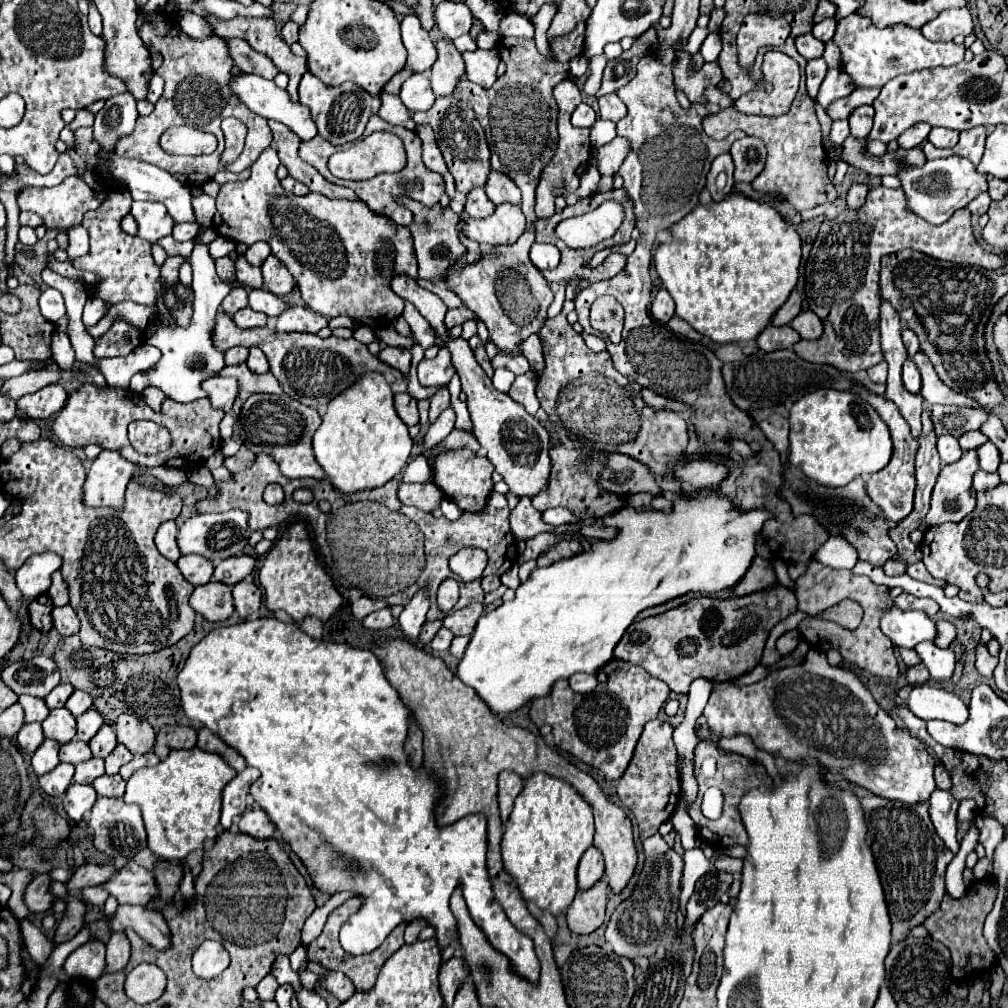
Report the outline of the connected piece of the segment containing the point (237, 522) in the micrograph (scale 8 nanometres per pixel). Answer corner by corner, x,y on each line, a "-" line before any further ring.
233,509
233,511
225,511
225,513
189,517
177,533
177,545
179,545
181,555
193,555
195,553
195,555
209,559
213,565
217,565
223,559
241,555
245,545
247,545
249,535
251,535
251,531
247,525
247,513

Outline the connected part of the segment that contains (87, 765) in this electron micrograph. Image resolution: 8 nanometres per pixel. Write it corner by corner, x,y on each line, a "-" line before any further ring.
89,759
89,761
83,761
79,765
75,765
75,783
83,783
83,785
91,785
97,777
101,777
105,773
105,767
103,767
103,759

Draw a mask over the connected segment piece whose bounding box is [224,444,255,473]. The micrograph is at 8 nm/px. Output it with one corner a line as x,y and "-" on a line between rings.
243,444
237,454
225,458
224,466
232,473
238,473
250,467
254,460
255,454

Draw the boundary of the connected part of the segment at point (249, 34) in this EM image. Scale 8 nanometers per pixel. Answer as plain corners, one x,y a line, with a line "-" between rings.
205,13
203,17
205,17
205,21
211,25
211,29
215,31
215,35
219,35
219,37
227,37
227,39
229,39
229,37
241,37
241,39
245,39
255,51
265,53
269,59
273,59
273,63
279,67
279,71
283,71
283,73
289,75
287,91
289,91
291,99
297,101
299,79
301,79
303,73
307,71
307,63
305,63
305,59
295,57
295,55
291,53
291,47
289,47
287,43
283,43
281,35
275,31
275,21
273,21
273,19
267,19
267,17
243,17
243,15
239,15
239,17
231,19
231,21
227,21
227,19
221,19
221,17
213,15
213,13

